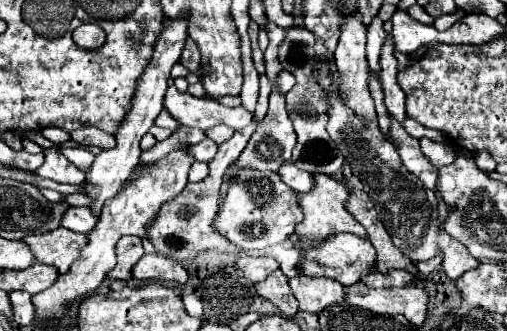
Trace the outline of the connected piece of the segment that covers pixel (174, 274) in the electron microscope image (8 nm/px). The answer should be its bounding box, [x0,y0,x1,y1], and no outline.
[133,253,187,283]

